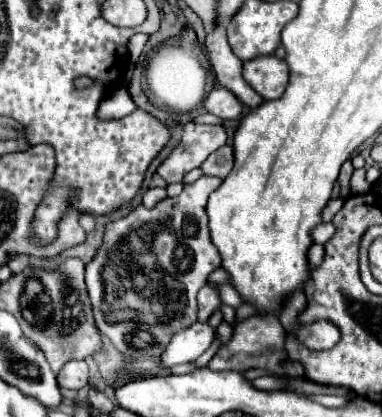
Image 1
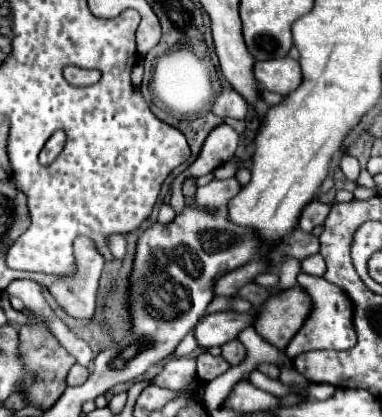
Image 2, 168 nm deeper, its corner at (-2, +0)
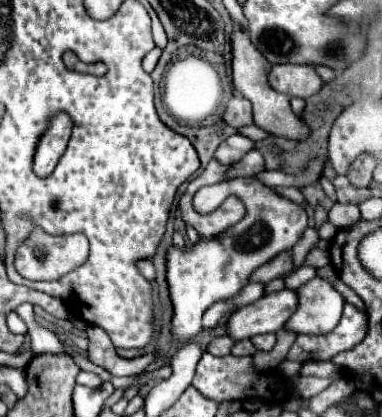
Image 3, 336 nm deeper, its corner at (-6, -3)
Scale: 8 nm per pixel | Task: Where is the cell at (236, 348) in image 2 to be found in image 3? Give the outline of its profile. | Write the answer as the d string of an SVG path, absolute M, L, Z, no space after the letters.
M240 340L240 342L236 342L234 348L232 348L232 354L234 354L234 356L252 356L254 352L256 352L256 348L252 346L250 340Z

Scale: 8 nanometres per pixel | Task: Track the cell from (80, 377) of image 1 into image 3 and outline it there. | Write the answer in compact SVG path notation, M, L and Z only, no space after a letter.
M80 372L76 376L76 382L82 384L82 386L90 386L90 388L98 388L102 384L102 380L96 374L92 374L92 372Z

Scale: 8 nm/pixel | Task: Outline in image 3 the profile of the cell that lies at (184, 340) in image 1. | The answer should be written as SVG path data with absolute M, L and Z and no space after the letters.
M280 290L262 296L250 306L244 306L230 314L226 322L226 334L232 340L246 340L256 334L278 332L296 310L296 292Z

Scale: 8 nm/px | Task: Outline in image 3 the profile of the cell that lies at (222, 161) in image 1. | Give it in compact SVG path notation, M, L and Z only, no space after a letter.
M278 187L274 188L273 190L279 195L284 196L297 204L301 205L307 203L302 192L296 187L288 187L288 188Z

